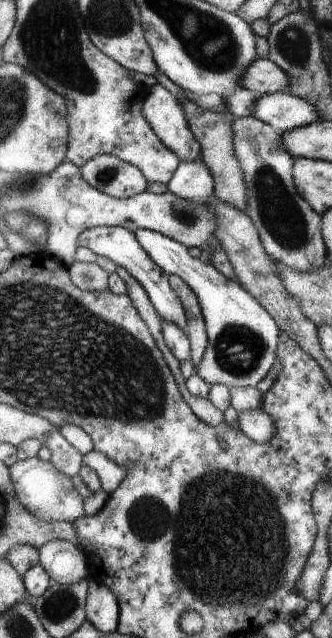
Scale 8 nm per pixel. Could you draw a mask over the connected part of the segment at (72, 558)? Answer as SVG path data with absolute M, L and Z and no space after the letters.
M53 539L40 551L45 572L52 581L70 585L91 574L86 555L72 542Z

